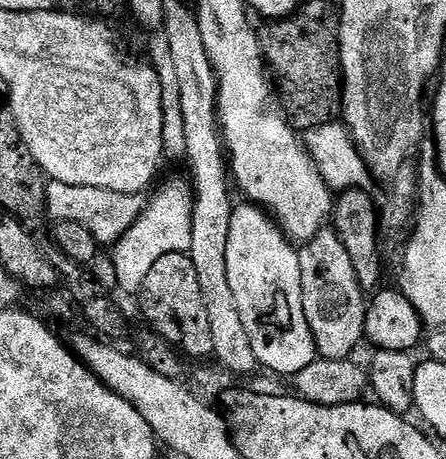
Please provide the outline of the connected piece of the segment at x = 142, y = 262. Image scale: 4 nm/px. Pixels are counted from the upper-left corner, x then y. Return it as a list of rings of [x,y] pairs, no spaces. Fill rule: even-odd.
[[[170,181],[158,194],[151,196],[146,209],[122,238],[112,246],[114,277],[126,293],[141,294],[148,271],[164,255],[189,253],[192,247],[192,221],[194,219],[194,190],[191,182]]]

